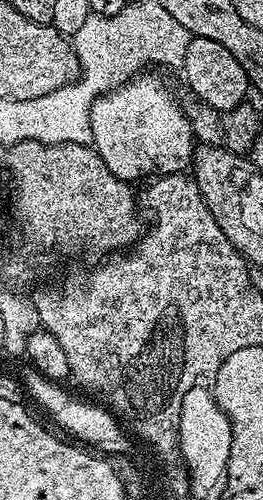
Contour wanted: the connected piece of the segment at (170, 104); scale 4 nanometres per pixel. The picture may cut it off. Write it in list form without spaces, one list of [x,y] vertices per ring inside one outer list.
[[[138,74],[122,83],[119,88],[95,100],[90,108],[90,125],[92,126],[92,147],[104,158],[104,166],[112,170],[120,179],[135,182],[141,176],[157,178],[170,176],[174,172],[185,173],[194,159],[196,141],[190,120],[186,116],[185,107],[166,89],[165,84],[147,74]]]

